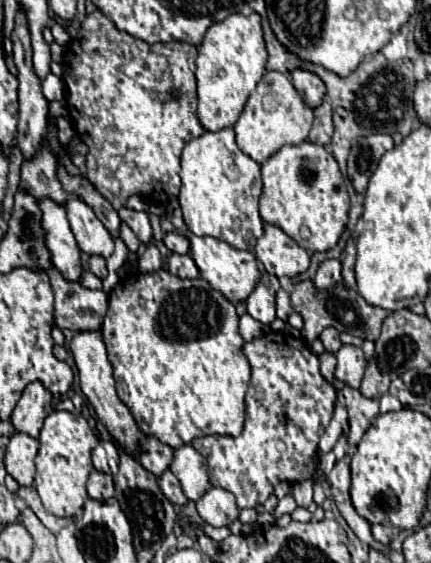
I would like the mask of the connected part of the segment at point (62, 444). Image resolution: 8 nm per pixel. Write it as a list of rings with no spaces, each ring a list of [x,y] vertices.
[[[55,410],[45,418],[45,426],[39,434],[39,452],[35,458],[35,488],[49,514],[59,518],[71,518],[83,508],[87,500],[85,484],[93,470],[91,450],[97,446],[97,442],[97,436],[81,414]]]

